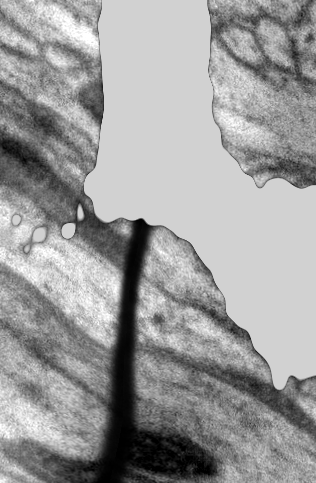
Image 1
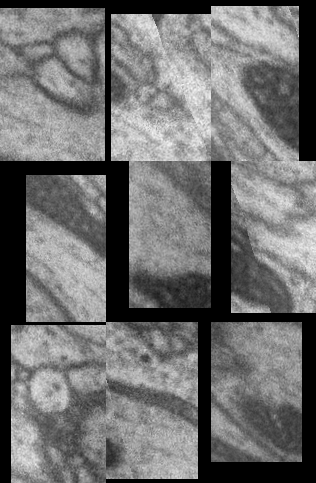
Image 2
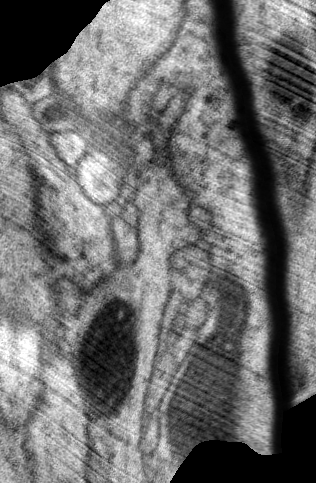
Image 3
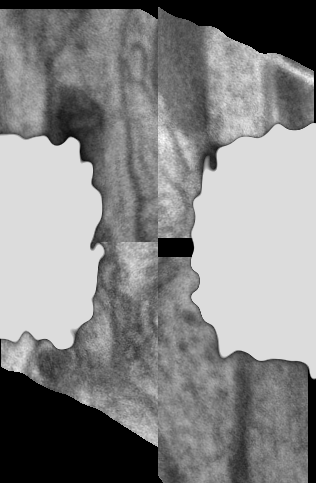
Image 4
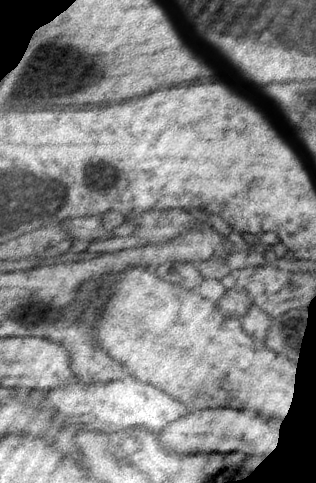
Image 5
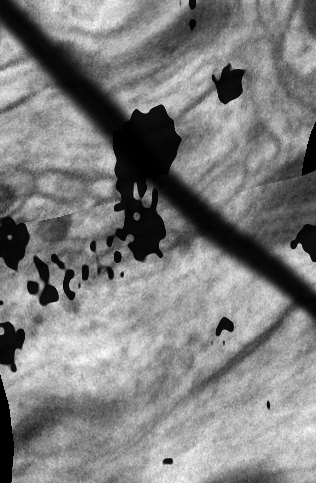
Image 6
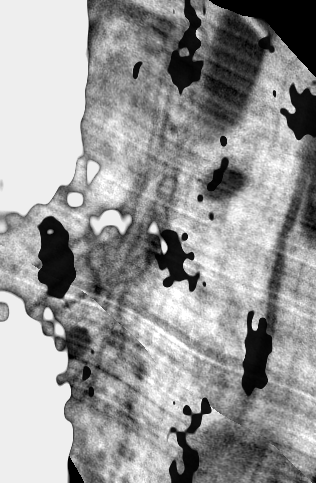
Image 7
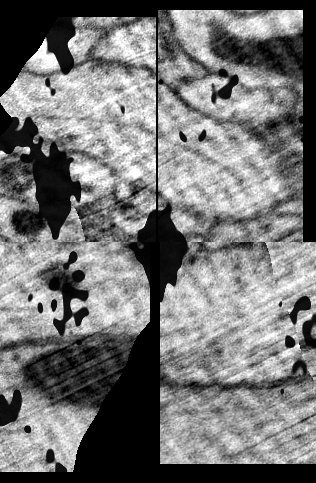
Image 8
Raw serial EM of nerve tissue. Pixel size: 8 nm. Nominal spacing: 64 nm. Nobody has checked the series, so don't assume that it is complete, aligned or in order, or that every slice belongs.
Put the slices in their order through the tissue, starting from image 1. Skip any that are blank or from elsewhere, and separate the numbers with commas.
1, 2, 3, 4, 5, 6, 7, 8

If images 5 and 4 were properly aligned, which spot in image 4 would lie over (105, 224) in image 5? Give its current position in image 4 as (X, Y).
(171, 167)

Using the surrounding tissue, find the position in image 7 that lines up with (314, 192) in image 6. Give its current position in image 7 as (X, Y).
(232, 61)

